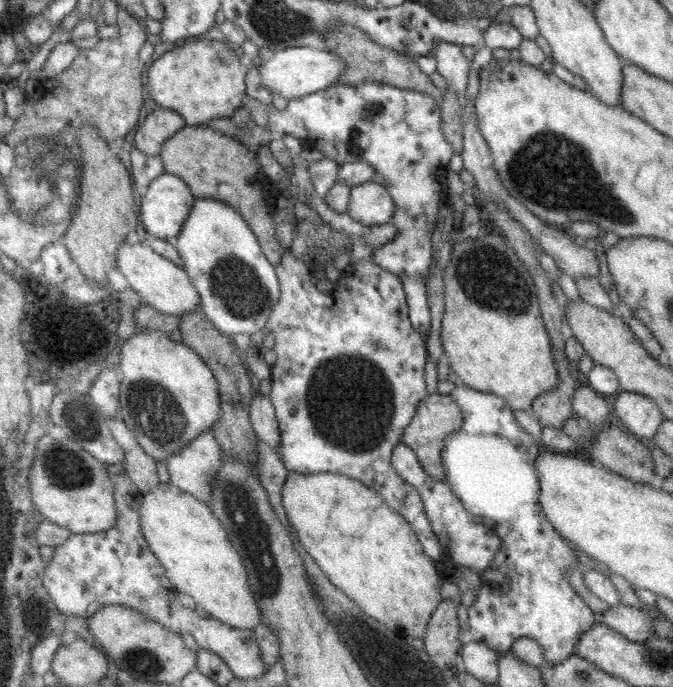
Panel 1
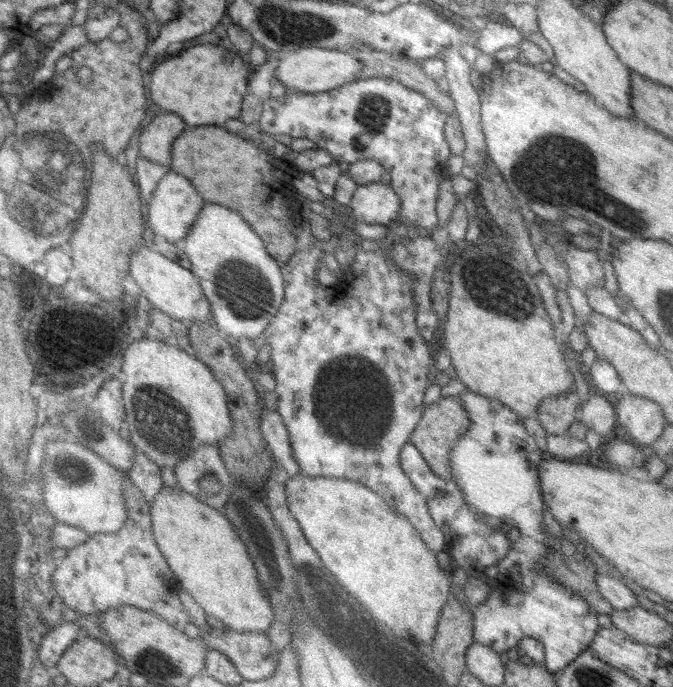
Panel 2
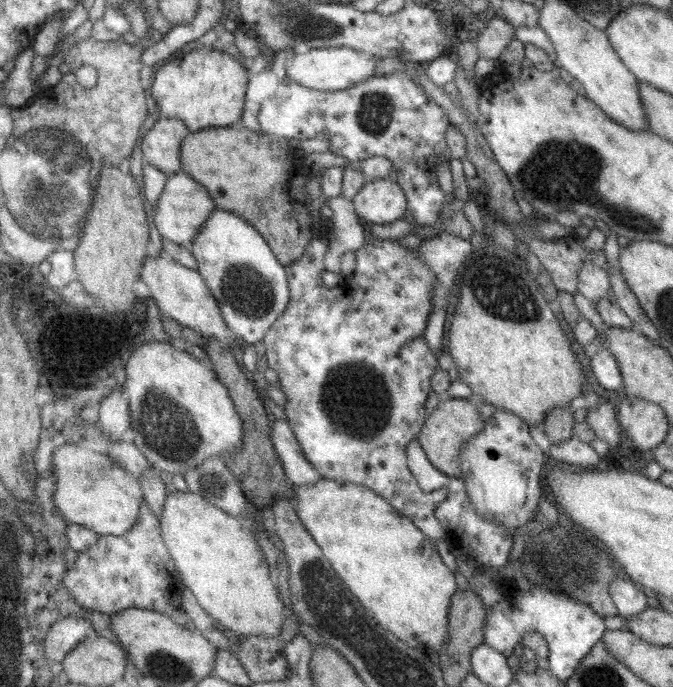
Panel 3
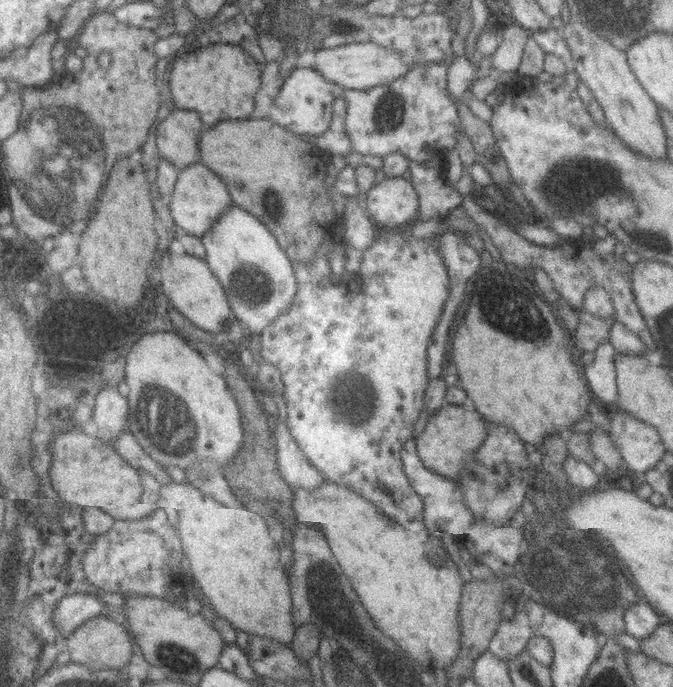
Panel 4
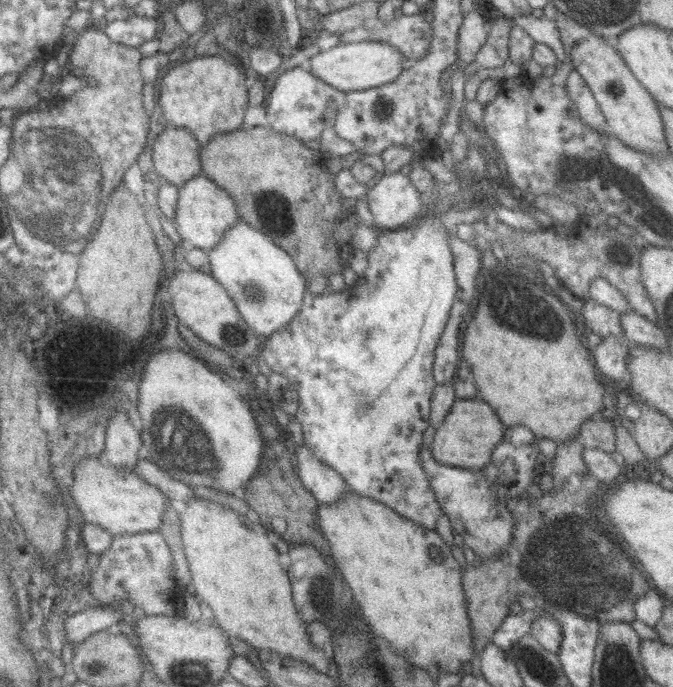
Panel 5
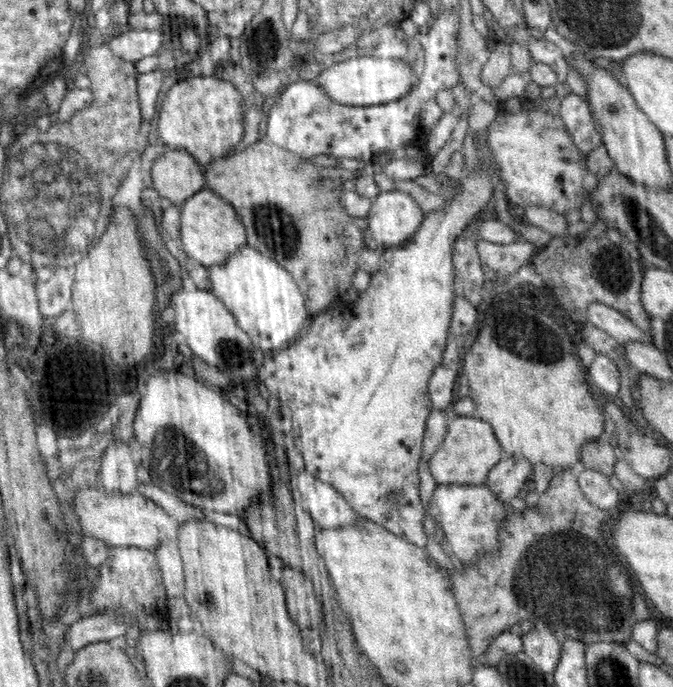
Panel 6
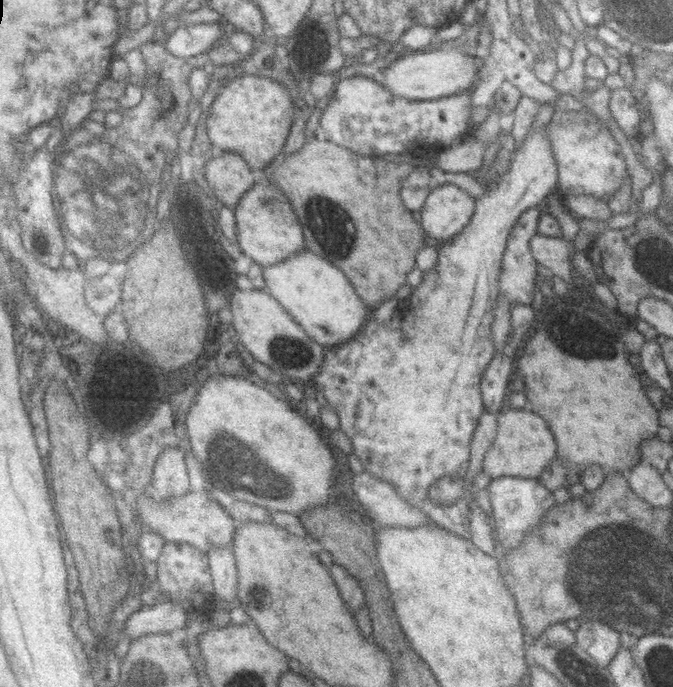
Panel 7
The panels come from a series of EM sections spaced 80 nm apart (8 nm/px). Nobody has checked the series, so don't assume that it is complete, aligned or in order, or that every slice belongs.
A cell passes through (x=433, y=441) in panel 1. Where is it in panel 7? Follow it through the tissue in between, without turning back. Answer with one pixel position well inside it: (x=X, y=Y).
(x=524, y=446)

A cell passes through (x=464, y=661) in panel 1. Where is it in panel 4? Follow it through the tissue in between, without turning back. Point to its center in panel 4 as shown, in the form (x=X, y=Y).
(x=492, y=674)

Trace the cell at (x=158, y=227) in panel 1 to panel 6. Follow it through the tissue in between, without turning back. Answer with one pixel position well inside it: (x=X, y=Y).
(x=211, y=228)

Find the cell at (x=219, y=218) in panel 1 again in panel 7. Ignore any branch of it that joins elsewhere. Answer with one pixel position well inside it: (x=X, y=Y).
(x=318, y=294)

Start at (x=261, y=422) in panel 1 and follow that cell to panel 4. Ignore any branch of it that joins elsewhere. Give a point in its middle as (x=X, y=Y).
(x=295, y=468)

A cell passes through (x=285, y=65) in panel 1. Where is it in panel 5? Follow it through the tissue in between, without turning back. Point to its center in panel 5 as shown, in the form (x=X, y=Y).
(x=348, y=67)

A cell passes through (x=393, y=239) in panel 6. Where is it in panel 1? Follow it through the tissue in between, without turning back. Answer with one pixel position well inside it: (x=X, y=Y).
(x=369, y=204)

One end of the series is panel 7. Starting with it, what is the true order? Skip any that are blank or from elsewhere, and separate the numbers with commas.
7, 6, 5, 4, 3, 2, 1

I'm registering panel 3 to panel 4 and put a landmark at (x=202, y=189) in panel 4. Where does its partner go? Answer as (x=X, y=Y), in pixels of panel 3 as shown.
(x=196, y=200)

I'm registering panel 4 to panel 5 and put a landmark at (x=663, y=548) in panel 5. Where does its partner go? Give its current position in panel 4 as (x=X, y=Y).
(x=668, y=567)

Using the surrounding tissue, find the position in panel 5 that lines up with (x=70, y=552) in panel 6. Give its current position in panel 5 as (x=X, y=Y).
(x=80, y=538)

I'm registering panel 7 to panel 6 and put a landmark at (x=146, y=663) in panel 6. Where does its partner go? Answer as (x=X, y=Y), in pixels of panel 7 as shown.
(x=195, y=658)

